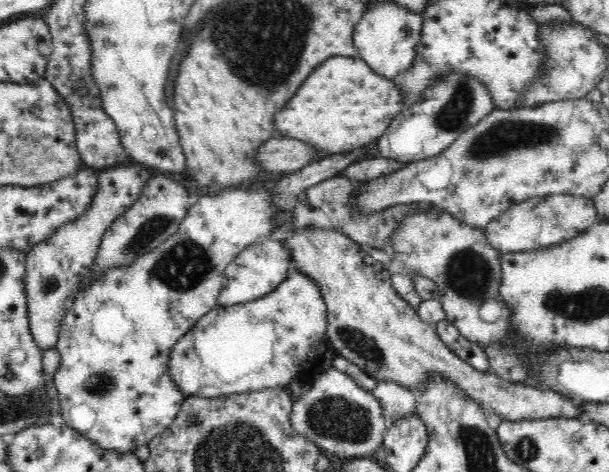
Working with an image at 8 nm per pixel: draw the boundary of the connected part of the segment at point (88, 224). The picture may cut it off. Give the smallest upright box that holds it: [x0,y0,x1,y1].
[24,163,155,352]

